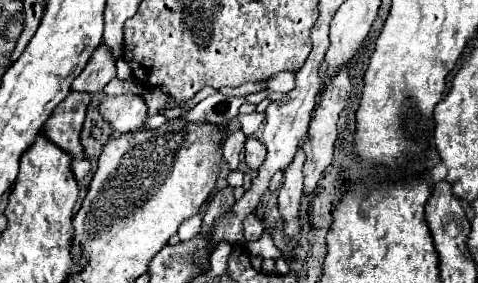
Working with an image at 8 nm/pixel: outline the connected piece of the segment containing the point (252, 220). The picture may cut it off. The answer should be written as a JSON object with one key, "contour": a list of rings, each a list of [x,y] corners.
{"contour":[[[250,215],[244,221],[244,237],[246,237],[246,241],[256,241],[256,239],[260,239],[262,233],[264,233],[262,221],[256,215]]]}

